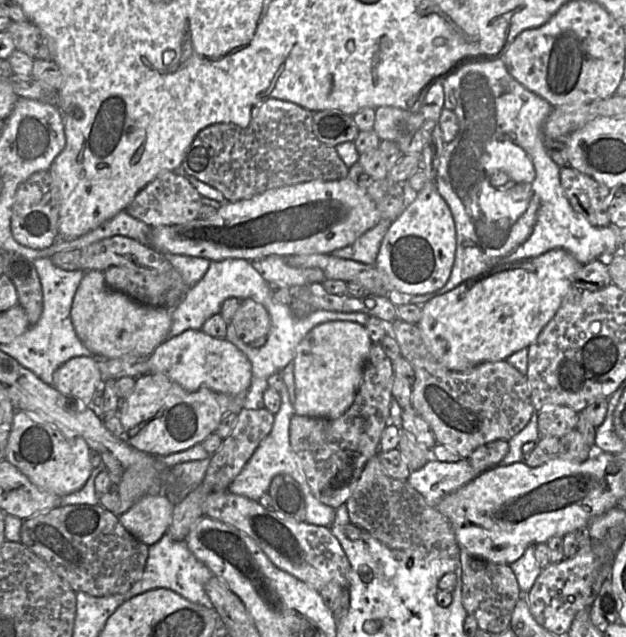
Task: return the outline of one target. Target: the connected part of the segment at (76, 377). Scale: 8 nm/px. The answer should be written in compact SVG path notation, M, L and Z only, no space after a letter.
M78 356L55 370L52 387L66 397L80 399L88 406L102 384L97 362L91 357Z

